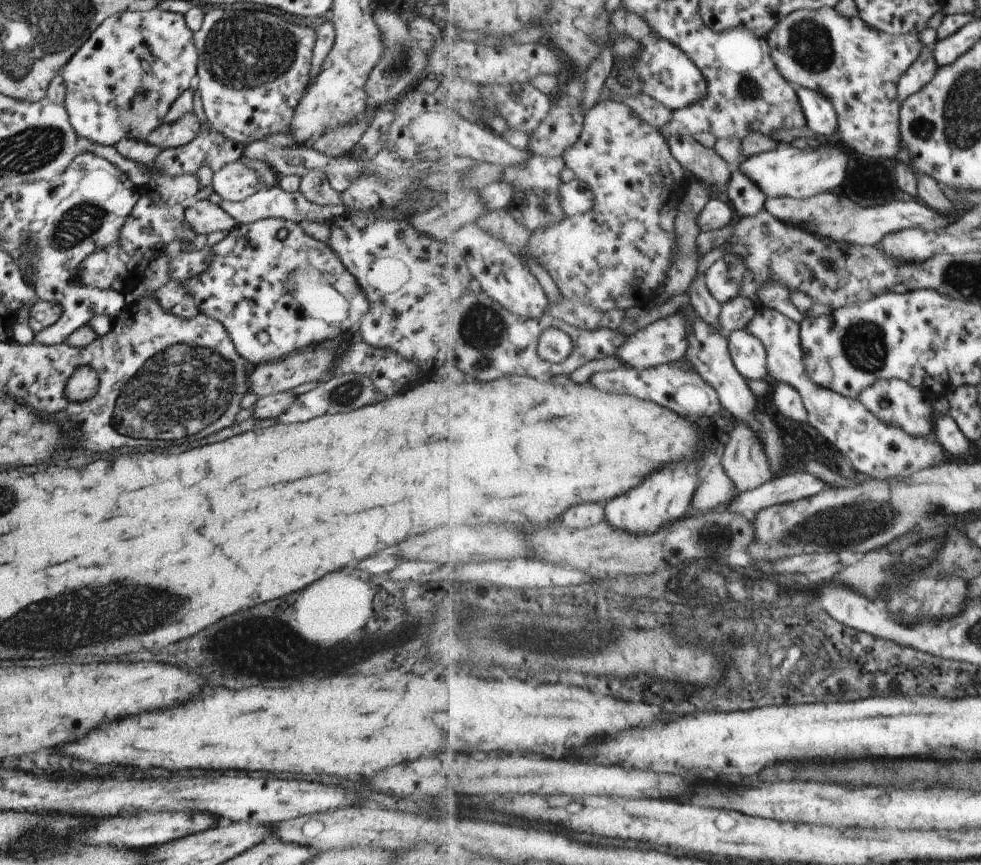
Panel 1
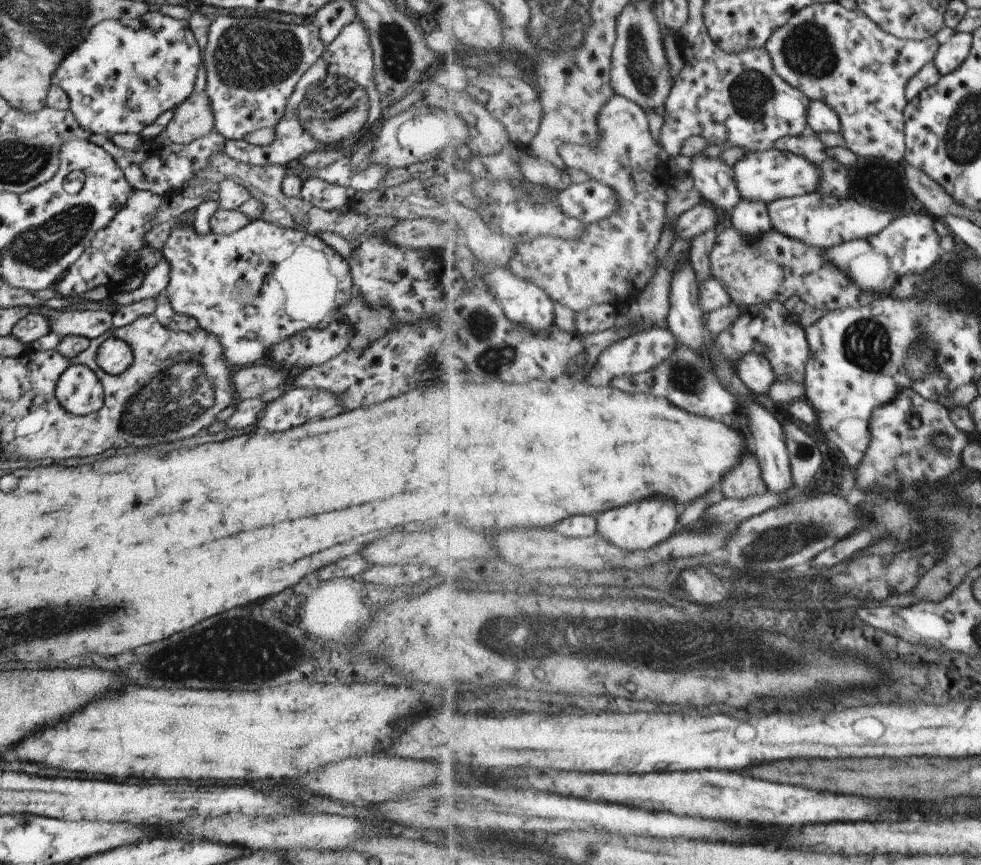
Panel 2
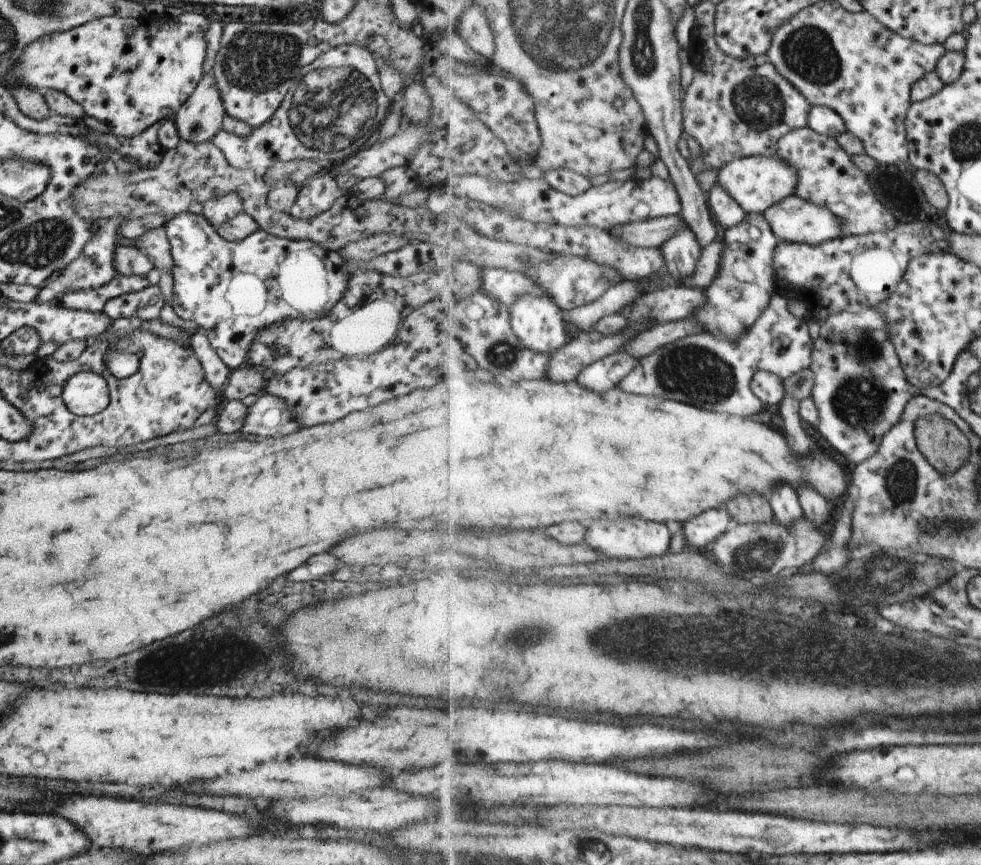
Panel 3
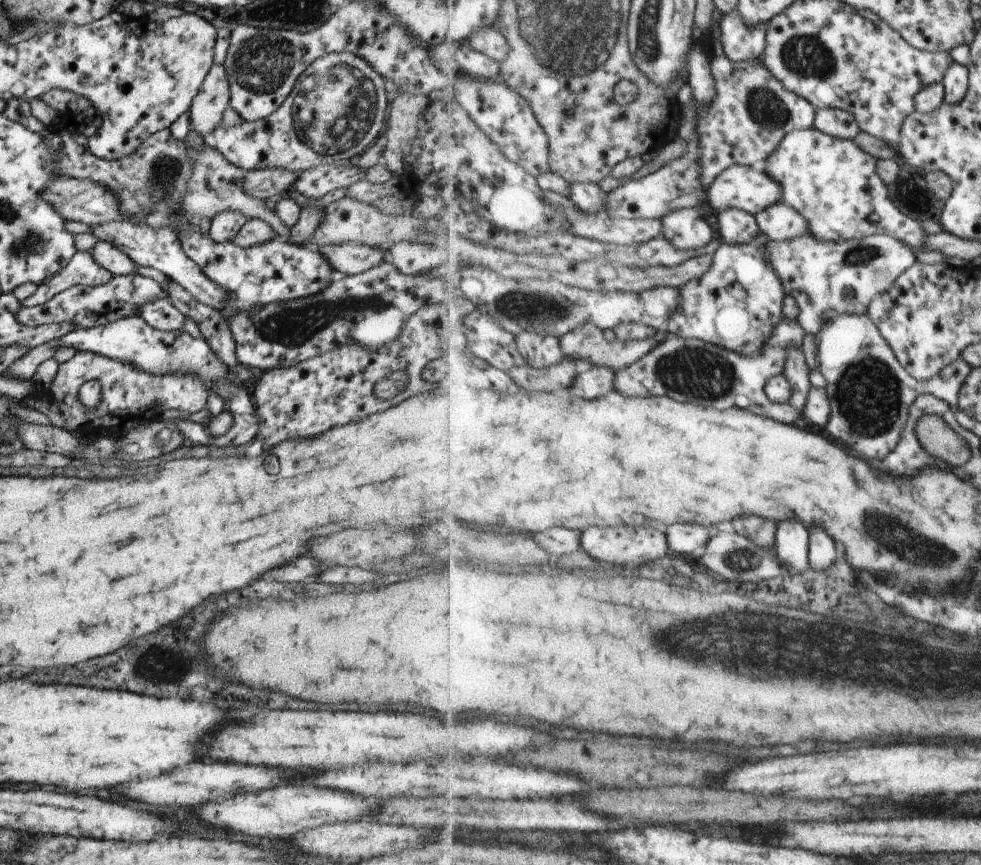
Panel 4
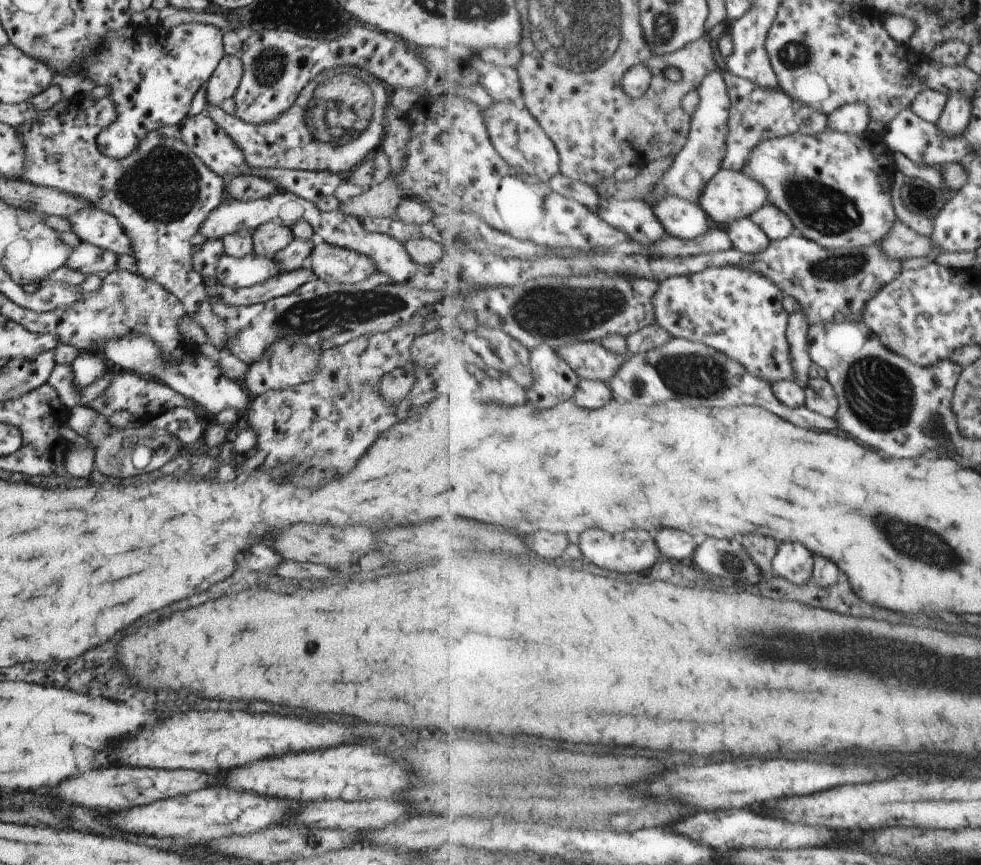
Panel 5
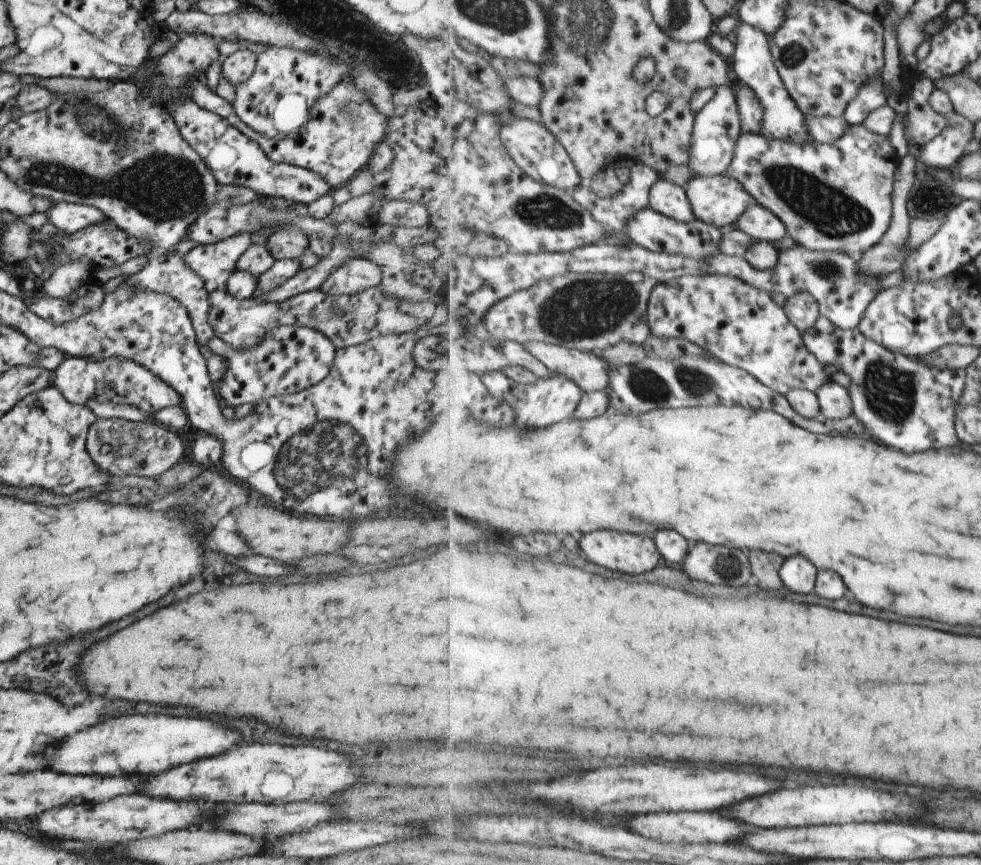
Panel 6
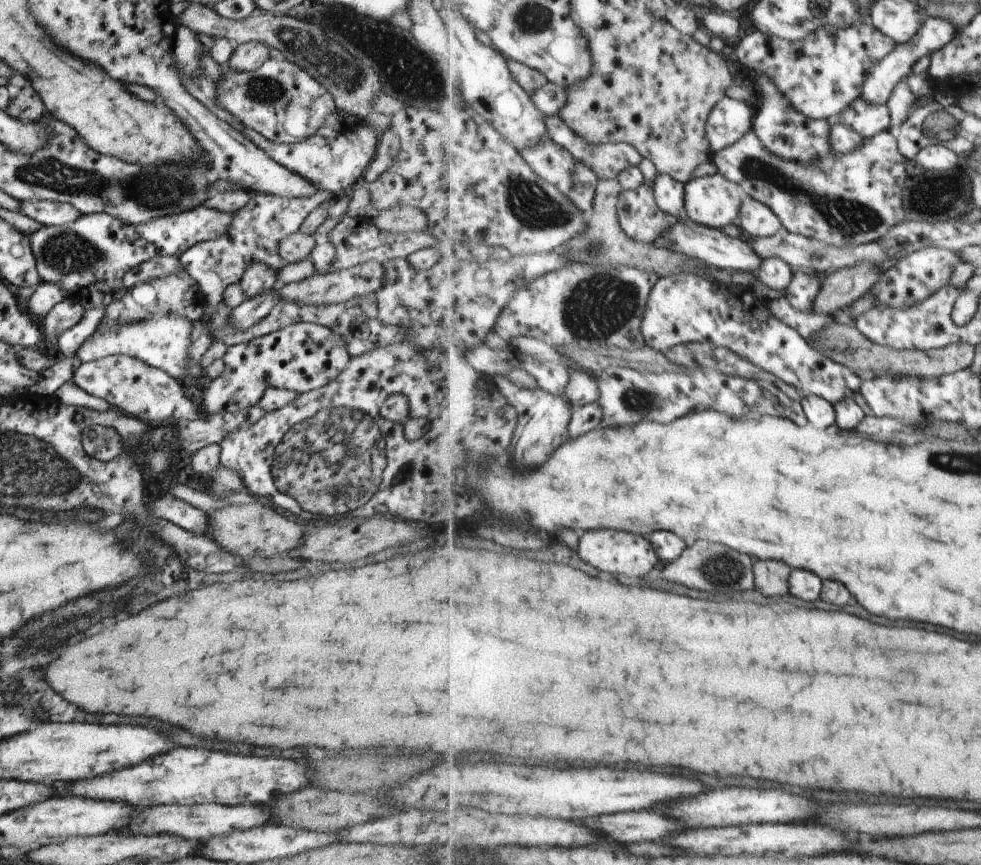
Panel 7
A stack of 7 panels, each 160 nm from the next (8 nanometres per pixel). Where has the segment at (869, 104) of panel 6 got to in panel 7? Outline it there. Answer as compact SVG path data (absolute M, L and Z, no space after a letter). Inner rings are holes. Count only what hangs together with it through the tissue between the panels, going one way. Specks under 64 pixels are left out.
M928 16L925 20L925 24L921 26L919 32L917 32L913 40L909 40L907 44L900 44L891 52L881 63L878 63L872 72L867 76L864 83L862 94L860 95L867 104L871 106L887 105L889 98L893 95L893 90L897 87L897 84L907 78L913 71L913 66L925 58L925 56L931 57L933 52L941 50L955 38L957 32L957 26L953 26L949 20L944 20L943 17Z

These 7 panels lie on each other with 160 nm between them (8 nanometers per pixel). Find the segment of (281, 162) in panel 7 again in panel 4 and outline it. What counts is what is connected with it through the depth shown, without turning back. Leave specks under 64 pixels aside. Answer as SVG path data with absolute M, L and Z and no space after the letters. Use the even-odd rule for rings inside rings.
M335 52L335 54L321 56L311 66L308 66L304 72L311 72L311 74L303 74L301 72L296 80L299 84L296 83L294 85L292 92L284 100L284 103L267 118L255 122L241 121L238 125L229 128L225 128L219 123L209 132L208 137L209 143L215 149L215 152L220 153L225 160L245 172L253 169L272 169L277 167L298 174L301 171L311 167L318 167L319 165L329 165L333 168L350 167L351 162L358 155L365 152L369 145L373 144L385 124L387 117L385 116L385 110L388 110L389 105L389 100L387 100L386 92L384 91L385 80L365 60L348 52L339 52L339 54Z

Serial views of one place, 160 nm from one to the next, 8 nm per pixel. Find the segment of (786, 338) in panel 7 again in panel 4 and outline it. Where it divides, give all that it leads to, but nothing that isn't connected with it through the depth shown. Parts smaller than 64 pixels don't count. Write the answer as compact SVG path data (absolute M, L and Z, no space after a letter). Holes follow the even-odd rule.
M761 234L755 241L746 245L723 243L722 247L714 252L712 267L707 272L699 278L680 284L678 305L668 320L665 332L686 339L703 339L744 357L759 355L770 342L776 326L785 320L784 298L787 295L780 276L777 276L768 261L765 250L768 240L765 234Z

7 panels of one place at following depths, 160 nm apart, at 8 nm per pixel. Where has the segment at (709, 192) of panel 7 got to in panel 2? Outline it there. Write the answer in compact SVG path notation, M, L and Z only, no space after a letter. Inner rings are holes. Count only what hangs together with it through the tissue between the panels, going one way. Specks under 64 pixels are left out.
M777 148L747 153L733 167L742 199L761 201L766 205L779 199L814 193L820 183L820 172L807 157Z

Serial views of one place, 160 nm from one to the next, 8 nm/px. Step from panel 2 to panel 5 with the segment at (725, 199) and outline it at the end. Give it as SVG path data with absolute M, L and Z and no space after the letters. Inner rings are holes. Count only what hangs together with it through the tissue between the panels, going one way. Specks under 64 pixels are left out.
M749 217L732 222L727 230L734 246L741 252L756 255L765 252L771 246L771 240L766 232Z

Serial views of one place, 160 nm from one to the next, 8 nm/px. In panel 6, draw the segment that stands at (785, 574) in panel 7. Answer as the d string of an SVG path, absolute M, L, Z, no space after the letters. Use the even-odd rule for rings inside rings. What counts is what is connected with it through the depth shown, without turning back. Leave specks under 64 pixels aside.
M751 552L752 574L759 580L760 588L765 590L779 590L783 588L784 580L780 570L785 564L783 556L765 554L765 552Z

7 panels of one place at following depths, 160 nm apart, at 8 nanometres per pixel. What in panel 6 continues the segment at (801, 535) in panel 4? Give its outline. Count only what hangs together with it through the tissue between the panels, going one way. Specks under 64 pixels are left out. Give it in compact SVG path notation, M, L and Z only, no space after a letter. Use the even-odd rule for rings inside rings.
M803 556L789 558L785 566L781 567L780 575L784 580L784 586L790 591L803 594L815 593L818 579L817 568L807 558Z

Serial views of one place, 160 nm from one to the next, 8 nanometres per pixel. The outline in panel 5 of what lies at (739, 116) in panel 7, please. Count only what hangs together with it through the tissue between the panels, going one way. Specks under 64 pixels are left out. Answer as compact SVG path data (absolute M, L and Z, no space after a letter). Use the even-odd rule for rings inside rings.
M715 71L705 77L697 88L699 104L692 114L692 126L688 143L684 150L673 160L671 168L663 174L654 189L647 195L651 206L664 196L675 195L698 202L707 183L721 170L728 153L729 119L732 100L728 91L723 71Z

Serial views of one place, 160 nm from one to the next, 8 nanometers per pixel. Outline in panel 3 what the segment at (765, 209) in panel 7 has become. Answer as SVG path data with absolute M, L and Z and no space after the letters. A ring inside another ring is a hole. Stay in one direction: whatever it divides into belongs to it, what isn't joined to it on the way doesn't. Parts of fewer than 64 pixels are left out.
M796 195L785 198L782 202L769 208L769 211L764 214L771 224L771 229L776 233L777 239L781 242L817 245L844 236L843 220L839 216L835 216L833 212L829 211L829 208L817 206L817 204L807 202L807 200L803 200Z

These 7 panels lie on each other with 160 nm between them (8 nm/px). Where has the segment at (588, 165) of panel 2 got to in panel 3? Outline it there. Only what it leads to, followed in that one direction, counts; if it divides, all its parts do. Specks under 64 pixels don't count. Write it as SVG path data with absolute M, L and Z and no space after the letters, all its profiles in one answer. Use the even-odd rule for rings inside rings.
M556 251L553 252L551 262L541 262L538 268L529 270L527 274L549 297L552 297L563 312L591 304L602 298L611 287L624 282L621 272L613 266L599 264L583 256L570 256Z

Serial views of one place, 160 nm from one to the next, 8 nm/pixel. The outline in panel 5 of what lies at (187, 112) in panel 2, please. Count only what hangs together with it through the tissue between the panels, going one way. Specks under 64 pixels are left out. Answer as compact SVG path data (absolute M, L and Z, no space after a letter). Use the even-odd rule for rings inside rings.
M223 55L211 76L204 82L206 104L219 106L222 100L233 96L242 77L242 60L238 55Z

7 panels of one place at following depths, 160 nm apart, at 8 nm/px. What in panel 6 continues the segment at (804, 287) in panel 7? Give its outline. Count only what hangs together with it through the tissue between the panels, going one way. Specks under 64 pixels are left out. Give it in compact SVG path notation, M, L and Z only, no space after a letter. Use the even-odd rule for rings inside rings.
M805 291L788 297L783 307L793 324L797 325L802 333L809 330L820 317L820 304L813 294Z

